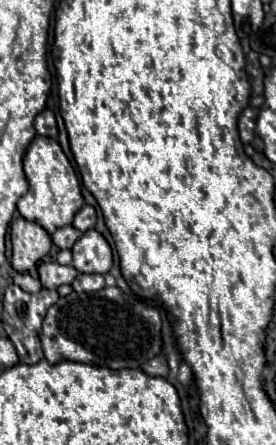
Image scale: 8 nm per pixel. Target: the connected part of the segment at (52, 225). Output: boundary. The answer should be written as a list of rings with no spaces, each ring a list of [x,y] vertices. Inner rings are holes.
[[[36,135],[32,143],[28,145],[24,153],[24,175],[28,179],[28,193],[18,201],[18,211],[26,221],[40,223],[50,235],[64,227],[70,225],[74,215],[80,211],[84,205],[82,193],[80,193],[80,183],[76,177],[76,171],[72,169],[70,161],[66,159],[62,147],[58,145],[56,139],[48,139],[42,135]]]

